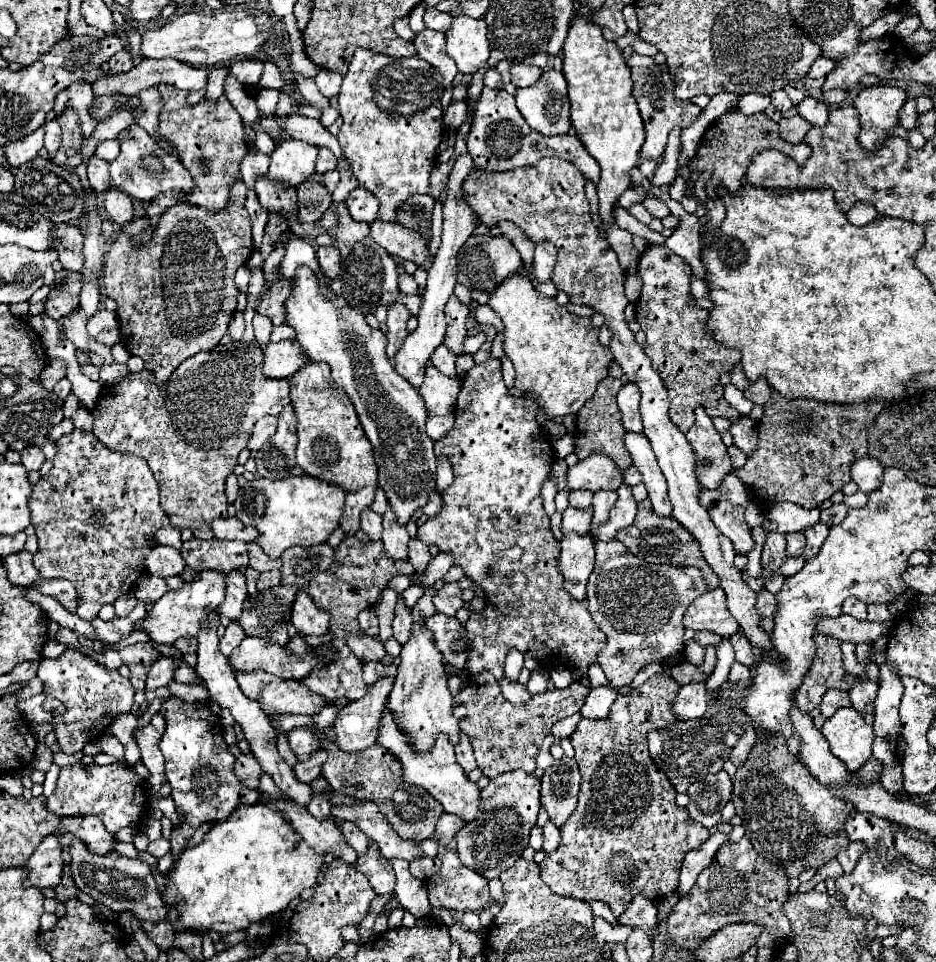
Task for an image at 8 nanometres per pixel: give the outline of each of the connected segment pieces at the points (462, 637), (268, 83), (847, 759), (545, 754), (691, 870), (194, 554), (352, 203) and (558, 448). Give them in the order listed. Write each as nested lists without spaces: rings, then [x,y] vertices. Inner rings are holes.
[[[433,614],[427,618],[425,626],[433,632],[433,640],[443,654],[443,662],[453,664],[455,668],[463,668],[469,658],[469,636],[463,624],[459,624],[457,618]]]
[[[265,62],[263,74],[261,74],[261,80],[259,80],[259,86],[261,88],[279,88],[279,90],[283,90],[285,80],[283,80],[279,68],[273,62]]]
[[[837,710],[825,720],[821,732],[827,738],[831,752],[847,766],[849,772],[857,772],[871,758],[873,726],[865,724],[857,710]]]
[[[547,734],[543,746],[539,748],[539,754],[537,754],[537,768],[543,768],[545,770],[545,768],[549,768],[553,764],[553,756],[549,752],[551,744],[553,744],[553,734]]]
[[[715,832],[715,834],[711,834],[711,838],[705,840],[699,848],[687,852],[687,856],[685,856],[685,860],[683,860],[683,866],[681,866],[681,882],[679,882],[679,888],[677,888],[679,898],[683,898],[683,896],[691,890],[691,886],[695,886],[699,872],[711,864],[715,852],[717,852],[725,842],[729,842],[729,834]]]
[[[191,538],[181,546],[183,560],[195,570],[243,570],[247,562],[247,544],[237,540],[197,540]]]
[[[365,188],[351,190],[351,194],[345,200],[345,206],[347,206],[353,220],[367,222],[367,224],[371,224],[377,218],[377,212],[379,212],[377,198]]]
[[[565,434],[563,438],[555,440],[553,448],[555,448],[555,454],[557,454],[559,458],[565,458],[565,456],[571,454],[573,448],[575,448],[575,446],[573,446],[573,436],[571,436],[571,434]]]

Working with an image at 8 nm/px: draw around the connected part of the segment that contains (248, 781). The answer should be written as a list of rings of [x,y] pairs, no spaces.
[[[239,754],[233,764],[233,772],[237,774],[239,782],[243,782],[247,788],[257,790],[259,788],[259,776],[261,776],[261,766],[255,760],[253,754]]]

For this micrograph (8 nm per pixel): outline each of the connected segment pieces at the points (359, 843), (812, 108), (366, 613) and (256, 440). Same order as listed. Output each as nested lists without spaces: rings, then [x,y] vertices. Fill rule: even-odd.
[[[343,822],[341,830],[343,830],[343,838],[345,838],[345,842],[357,852],[357,856],[365,854],[367,846],[369,846],[369,838],[357,828],[357,824],[355,824],[355,822]]]
[[[805,98],[799,104],[799,116],[811,122],[813,126],[825,126],[825,122],[829,122],[829,106],[825,106],[825,102]]]
[[[372,607],[366,608],[358,615],[359,625],[366,629],[378,624],[378,618]]]
[[[265,416],[265,418],[259,418],[255,422],[255,428],[253,428],[253,436],[249,440],[249,446],[251,450],[259,450],[277,430],[277,416]]]

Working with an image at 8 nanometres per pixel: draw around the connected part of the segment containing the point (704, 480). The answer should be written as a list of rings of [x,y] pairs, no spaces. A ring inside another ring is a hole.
[[[699,406],[695,412],[695,424],[685,434],[689,444],[697,454],[697,480],[703,488],[717,488],[727,472],[731,472],[731,462],[727,456],[727,446],[721,434],[715,430],[711,418]]]

